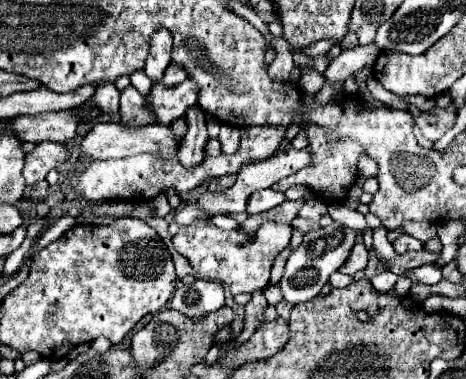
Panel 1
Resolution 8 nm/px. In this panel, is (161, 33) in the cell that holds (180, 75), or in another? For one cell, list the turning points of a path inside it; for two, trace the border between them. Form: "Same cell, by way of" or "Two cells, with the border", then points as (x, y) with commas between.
Two cells, with the border (161, 83), (161, 79), (163, 78), (164, 72), (171, 63)

